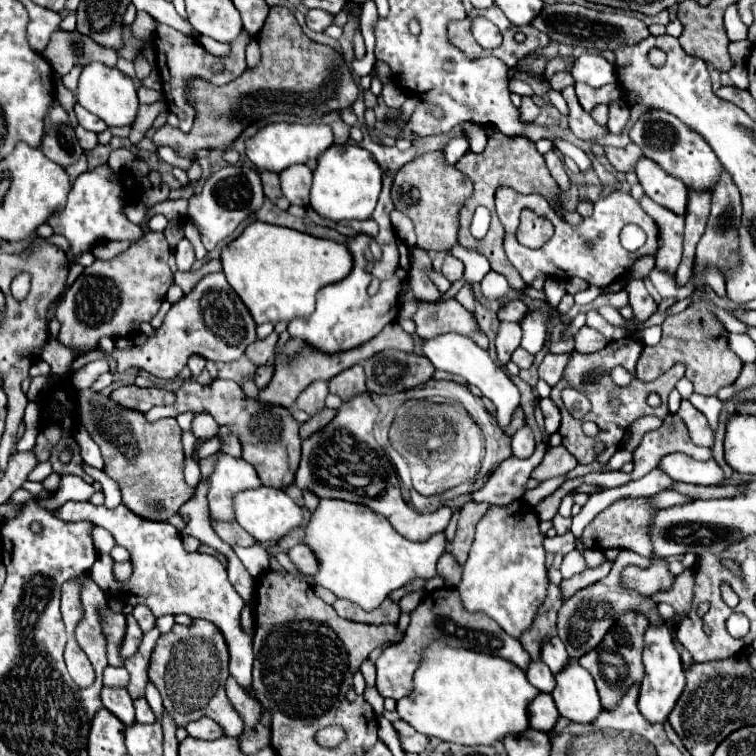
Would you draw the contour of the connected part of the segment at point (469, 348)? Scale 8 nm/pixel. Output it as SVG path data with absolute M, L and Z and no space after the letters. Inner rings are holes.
M441 334L441 336L435 336L435 338L423 340L421 350L423 350L423 356L429 358L437 370L445 370L445 372L457 374L457 376L465 378L469 384L477 386L483 392L483 396L487 396L495 404L497 422L501 426L509 424L513 410L519 406L519 390L509 380L505 370L491 360L487 350L479 348L469 336L461 336L461 334Z

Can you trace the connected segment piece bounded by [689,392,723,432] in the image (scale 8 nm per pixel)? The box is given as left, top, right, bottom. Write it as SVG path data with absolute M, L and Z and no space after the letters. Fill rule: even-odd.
M695 392L691 394L689 402L691 402L695 408L699 408L699 410L707 416L707 420L709 420L713 432L715 432L723 402L721 402L719 398L715 398L715 396L701 396L701 394L695 394Z

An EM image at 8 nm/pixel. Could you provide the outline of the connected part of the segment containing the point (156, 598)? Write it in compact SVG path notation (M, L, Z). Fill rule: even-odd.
M65 502L55 514L61 520L87 520L95 526L101 526L113 534L119 546L129 550L133 574L129 576L129 580L125 580L125 584L115 578L114 560L110 555L100 555L93 565L93 581L103 588L107 598L118 598L133 607L143 604L153 612L155 618L167 614L187 614L191 618L213 622L217 628L221 628L221 634L229 646L229 674L237 678L245 690L249 690L253 666L253 634L241 628L241 610L245 606L243 598L235 592L235 588L227 580L225 566L215 556L185 552L181 534L173 524L139 518L123 504L115 510L109 510L105 506L93 506L91 502Z

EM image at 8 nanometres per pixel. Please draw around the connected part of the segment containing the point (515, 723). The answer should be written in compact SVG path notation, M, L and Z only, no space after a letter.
M433 640L425 648L421 664L415 672L415 690L397 702L397 712L401 720L409 722L417 732L425 736L435 736L455 744L493 744L503 740L507 734L521 734L529 728L527 704L533 700L533 696L537 696L537 688L533 688L525 672L509 660L501 660L497 656L481 654L475 650L453 648L443 640Z

